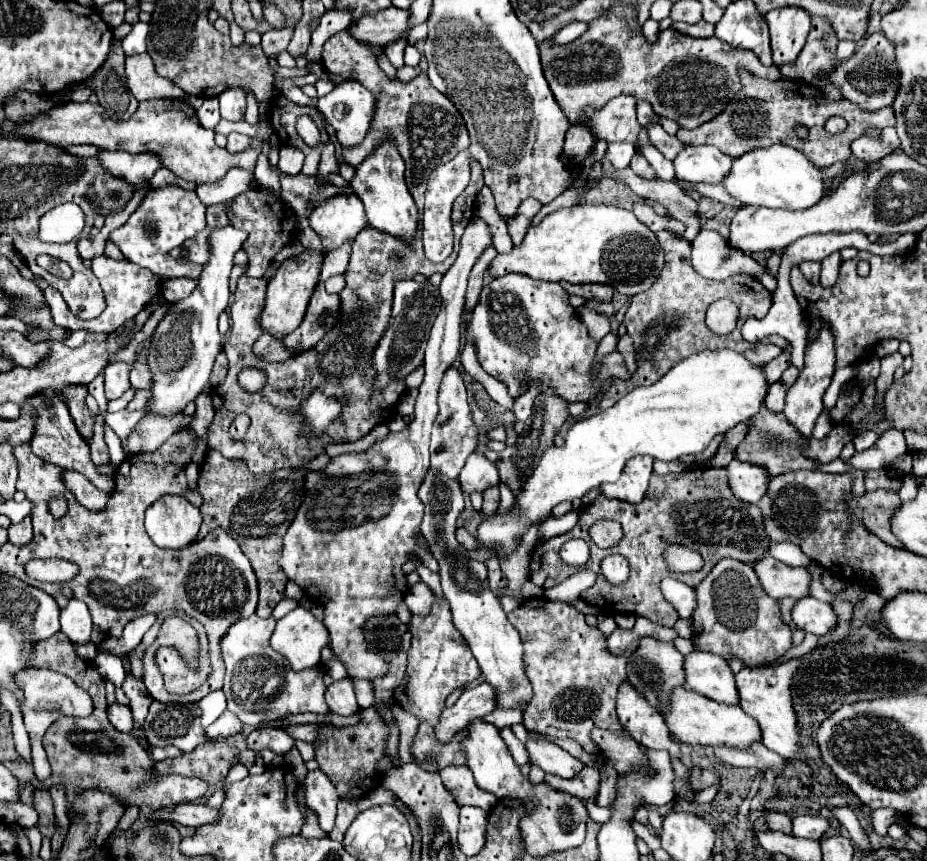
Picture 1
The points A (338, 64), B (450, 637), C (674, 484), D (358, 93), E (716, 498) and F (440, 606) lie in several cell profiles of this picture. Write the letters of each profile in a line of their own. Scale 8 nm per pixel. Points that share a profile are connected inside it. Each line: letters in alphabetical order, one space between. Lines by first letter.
A
B F
C E
D

